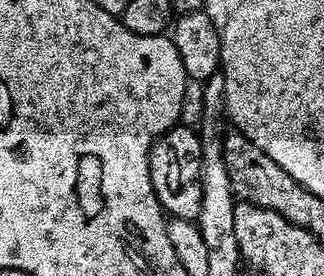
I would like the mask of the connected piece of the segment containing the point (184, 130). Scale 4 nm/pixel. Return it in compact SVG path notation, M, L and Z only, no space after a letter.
M185 123L171 127L152 143L150 152L150 178L156 199L171 218L197 222L201 205L201 151L202 138Z

